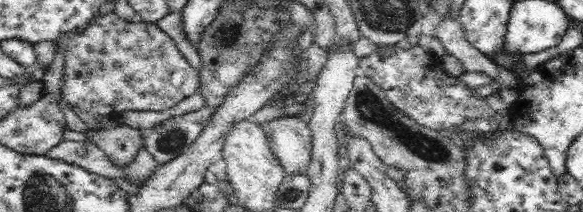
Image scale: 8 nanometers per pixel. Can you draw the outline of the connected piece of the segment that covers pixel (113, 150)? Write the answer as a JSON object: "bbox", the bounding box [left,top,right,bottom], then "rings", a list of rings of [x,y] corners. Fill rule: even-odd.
{"bbox":[87,124,149,163],"rings":[[[117,124],[112,129],[87,129],[87,140],[101,149],[108,158],[119,163],[134,160],[149,128],[132,128]]]}

